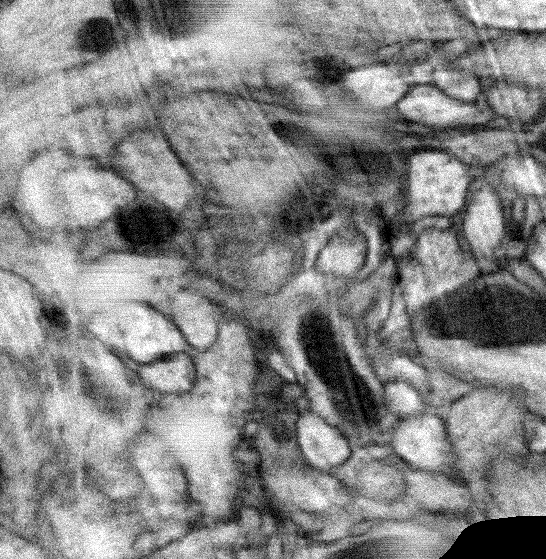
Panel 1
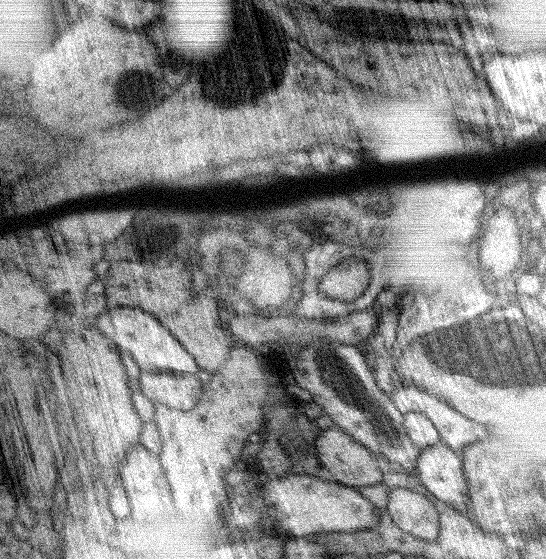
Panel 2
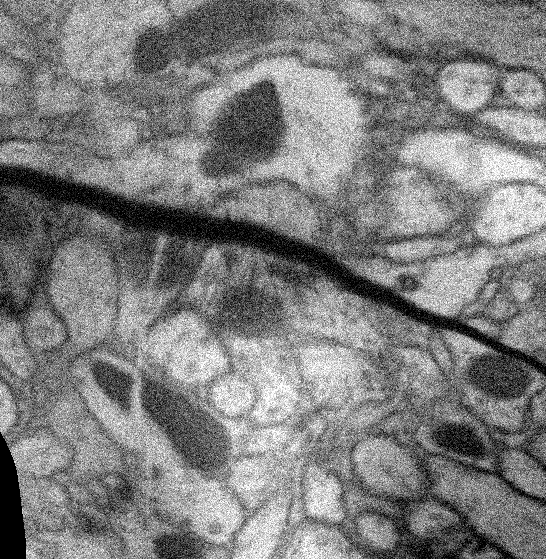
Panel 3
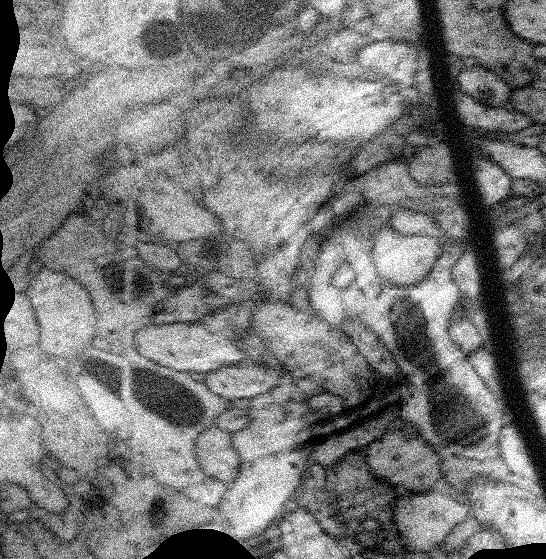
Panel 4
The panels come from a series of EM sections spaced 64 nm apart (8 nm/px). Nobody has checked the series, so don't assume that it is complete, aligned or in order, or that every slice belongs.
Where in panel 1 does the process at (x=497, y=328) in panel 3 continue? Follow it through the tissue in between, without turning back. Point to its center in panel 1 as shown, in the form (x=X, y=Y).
(x=361, y=298)

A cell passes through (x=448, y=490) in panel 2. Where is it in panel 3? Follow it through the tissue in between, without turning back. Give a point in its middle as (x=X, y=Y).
(x=522, y=470)

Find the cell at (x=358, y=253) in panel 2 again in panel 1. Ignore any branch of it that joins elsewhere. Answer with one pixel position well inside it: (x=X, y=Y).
(x=332, y=368)

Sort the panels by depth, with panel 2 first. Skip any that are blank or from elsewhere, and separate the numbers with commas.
2, 1, 4, 3

